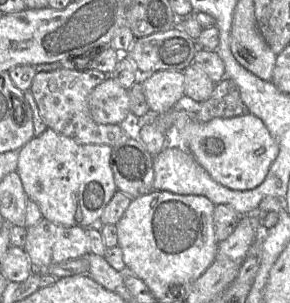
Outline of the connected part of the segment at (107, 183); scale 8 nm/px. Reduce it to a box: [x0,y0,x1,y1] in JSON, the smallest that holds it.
[16,128,117,229]

